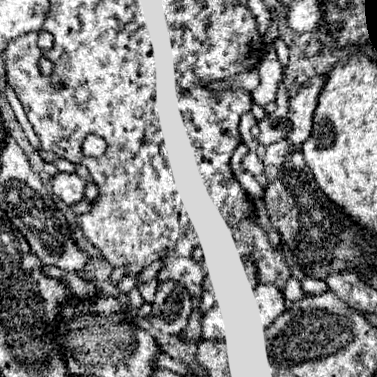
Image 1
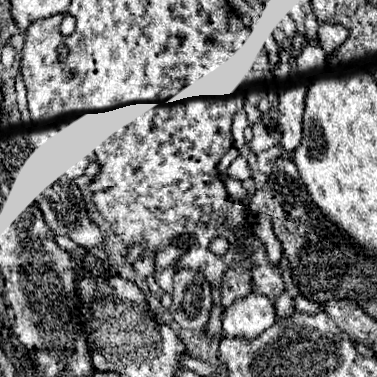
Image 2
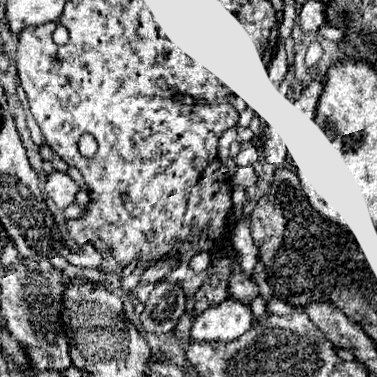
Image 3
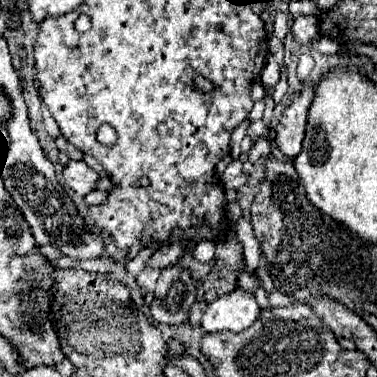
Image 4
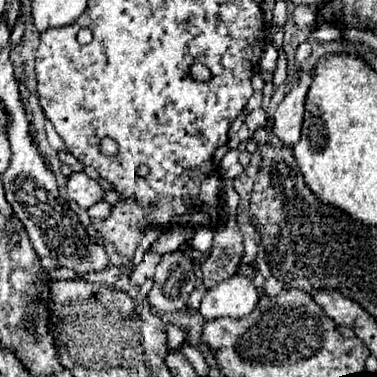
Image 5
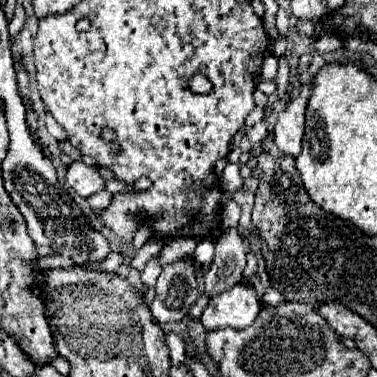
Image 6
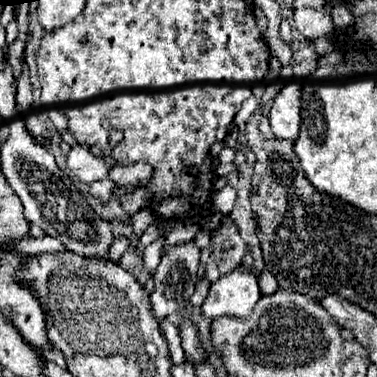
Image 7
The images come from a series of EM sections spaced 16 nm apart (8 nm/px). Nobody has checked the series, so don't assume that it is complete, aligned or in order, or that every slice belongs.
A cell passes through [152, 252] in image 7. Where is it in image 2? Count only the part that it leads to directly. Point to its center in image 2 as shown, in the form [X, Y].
[164, 278]

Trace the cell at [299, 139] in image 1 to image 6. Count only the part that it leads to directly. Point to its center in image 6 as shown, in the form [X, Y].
[288, 134]

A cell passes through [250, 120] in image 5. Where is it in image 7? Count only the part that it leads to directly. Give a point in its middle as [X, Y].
[309, 239]

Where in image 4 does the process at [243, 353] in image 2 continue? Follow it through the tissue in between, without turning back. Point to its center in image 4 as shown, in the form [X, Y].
[289, 357]

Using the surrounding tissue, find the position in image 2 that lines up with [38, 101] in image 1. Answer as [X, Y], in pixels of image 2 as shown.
[45, 88]

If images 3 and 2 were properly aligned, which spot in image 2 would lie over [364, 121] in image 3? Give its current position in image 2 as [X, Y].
[348, 118]

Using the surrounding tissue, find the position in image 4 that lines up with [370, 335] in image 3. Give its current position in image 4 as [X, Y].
[370, 325]

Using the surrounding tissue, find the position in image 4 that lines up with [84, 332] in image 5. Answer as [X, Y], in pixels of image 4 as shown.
[83, 320]

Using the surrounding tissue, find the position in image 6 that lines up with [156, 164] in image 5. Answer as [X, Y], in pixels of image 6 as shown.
[157, 176]

